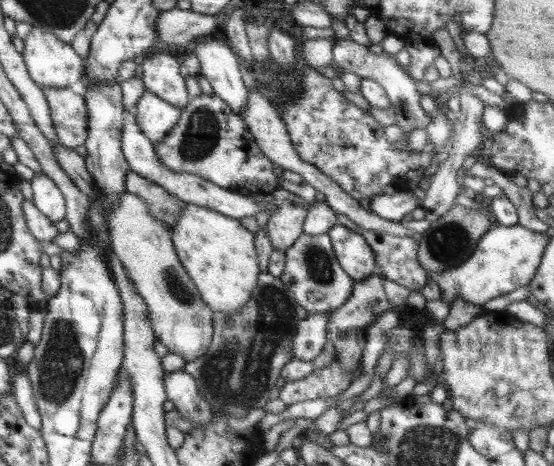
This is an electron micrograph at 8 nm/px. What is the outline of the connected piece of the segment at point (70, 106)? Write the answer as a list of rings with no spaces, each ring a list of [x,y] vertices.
[[[71,88],[44,89],[57,138],[64,147],[85,145],[88,136],[88,111],[85,98]]]

